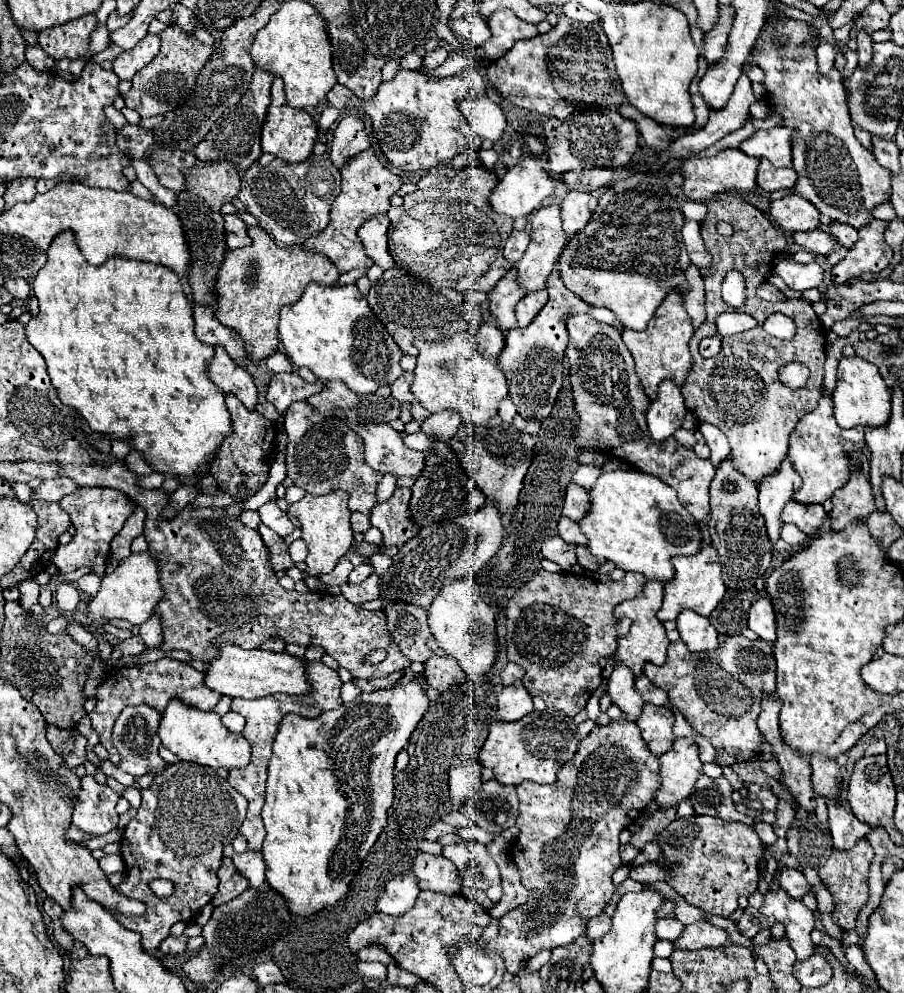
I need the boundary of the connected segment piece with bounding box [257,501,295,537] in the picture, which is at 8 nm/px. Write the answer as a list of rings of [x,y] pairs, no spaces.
[[[269,501],[269,503],[265,503],[263,507],[259,507],[257,513],[261,515],[261,521],[263,521],[269,529],[273,529],[279,537],[287,537],[287,535],[291,535],[293,529],[295,529],[293,523],[291,523],[291,519],[277,507],[275,501]]]

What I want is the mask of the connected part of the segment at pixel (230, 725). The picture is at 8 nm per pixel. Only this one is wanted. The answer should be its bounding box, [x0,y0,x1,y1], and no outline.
[222,711,245,733]

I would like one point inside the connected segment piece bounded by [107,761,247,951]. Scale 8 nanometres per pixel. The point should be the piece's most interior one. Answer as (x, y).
(189, 809)

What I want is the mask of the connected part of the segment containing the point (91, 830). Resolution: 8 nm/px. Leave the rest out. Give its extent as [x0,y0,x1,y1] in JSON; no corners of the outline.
[71,777,119,837]

